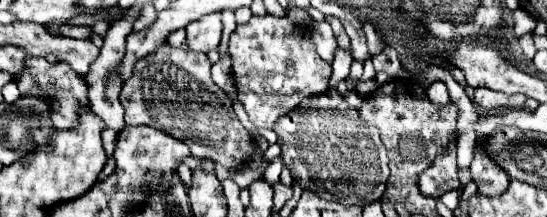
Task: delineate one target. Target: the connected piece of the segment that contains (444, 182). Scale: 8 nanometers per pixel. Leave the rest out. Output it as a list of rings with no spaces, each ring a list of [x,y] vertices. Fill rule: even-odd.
[[[455,130],[449,137],[449,148],[443,156],[439,156],[425,172],[417,176],[419,190],[425,196],[439,198],[447,190],[457,190],[459,178],[457,178],[457,154],[456,144],[459,138],[459,130]]]

